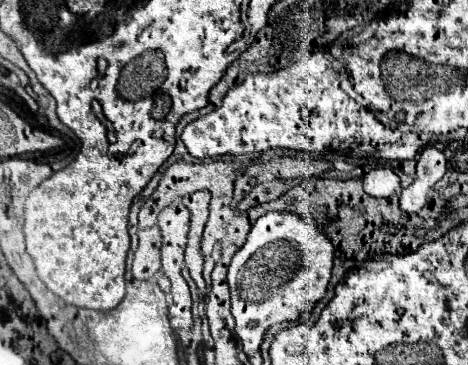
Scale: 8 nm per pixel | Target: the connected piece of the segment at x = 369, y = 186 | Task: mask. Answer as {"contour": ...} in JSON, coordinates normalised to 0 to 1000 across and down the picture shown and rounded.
{"contour":[[[803,460],[778,482],[778,526],[791,537],[838,537],[855,510],[850,482],[829,460]]]}

